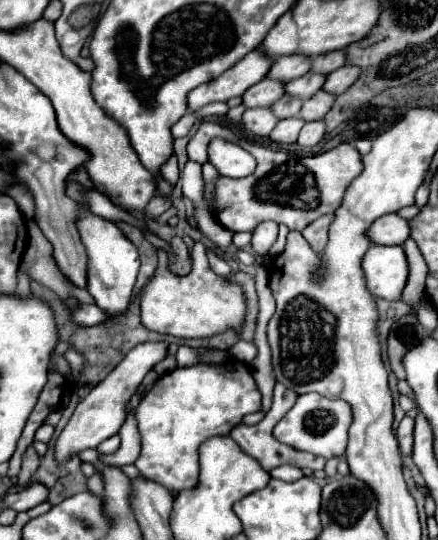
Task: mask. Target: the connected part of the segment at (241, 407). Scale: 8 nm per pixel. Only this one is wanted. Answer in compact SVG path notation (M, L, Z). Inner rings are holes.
M189 365L177 367L171 373L165 373L157 379L151 391L141 399L135 417L141 435L141 455L135 461L139 473L151 481L161 483L169 491L191 489L199 477L199 445L215 435L229 435L231 427L235 427L247 413L255 413L261 409L261 393L257 383L251 377L251 371L237 371L237 365Z

